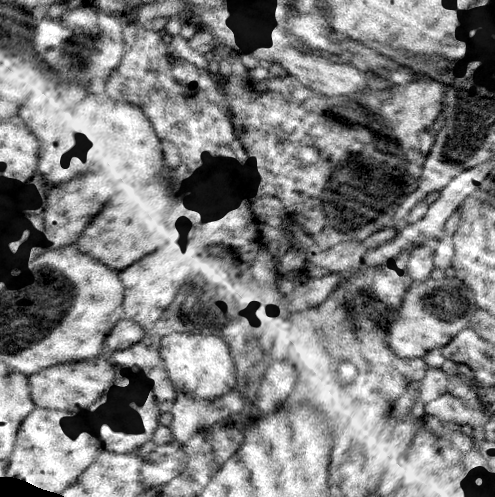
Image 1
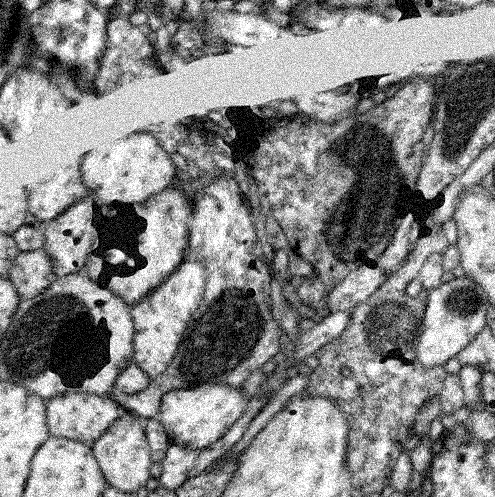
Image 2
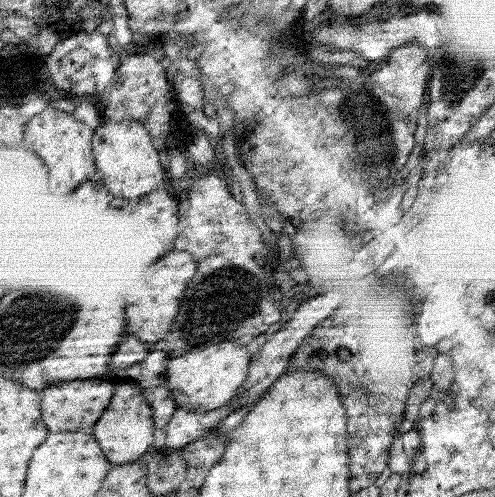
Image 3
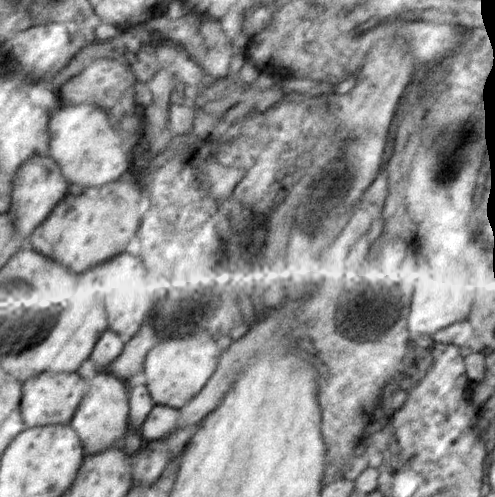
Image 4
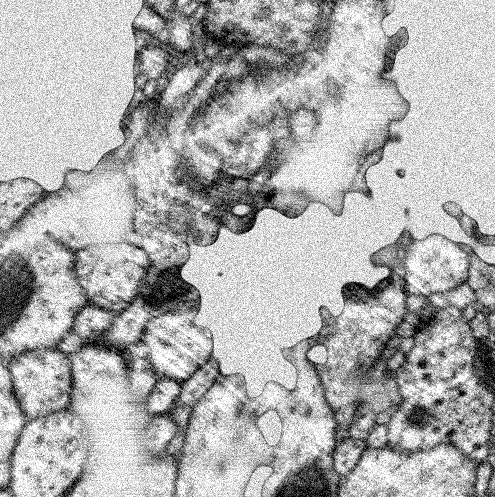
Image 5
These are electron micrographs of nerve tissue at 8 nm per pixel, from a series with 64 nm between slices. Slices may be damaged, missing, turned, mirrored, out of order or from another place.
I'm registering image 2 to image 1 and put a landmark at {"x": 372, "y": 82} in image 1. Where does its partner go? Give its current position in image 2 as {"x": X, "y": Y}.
{"x": 368, "y": 103}

